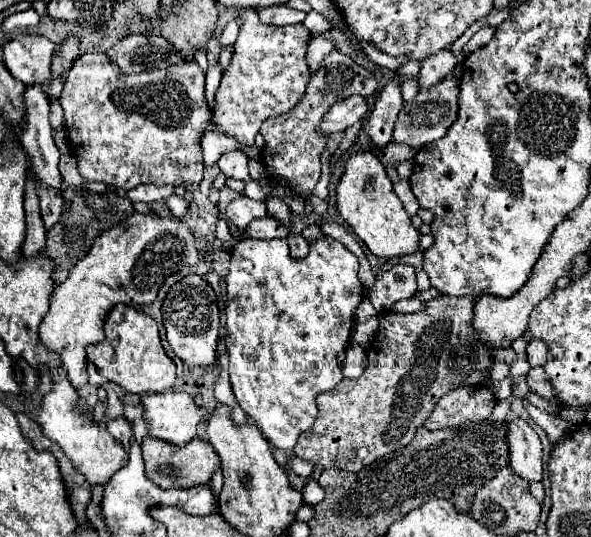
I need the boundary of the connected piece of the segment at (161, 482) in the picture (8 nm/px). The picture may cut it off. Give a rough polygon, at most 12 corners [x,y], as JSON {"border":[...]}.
{"border":[[142,439],[146,477],[160,489],[208,483],[212,445]]}

